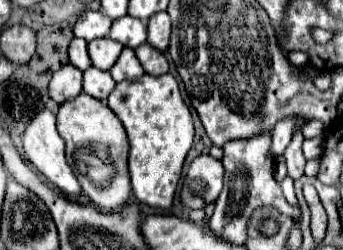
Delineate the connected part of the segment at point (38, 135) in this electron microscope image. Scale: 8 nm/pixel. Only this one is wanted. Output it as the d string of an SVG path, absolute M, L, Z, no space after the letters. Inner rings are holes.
M43 109L43 111L41 111L37 117L33 117L31 123L27 125L25 135L23 135L23 149L25 149L27 161L29 161L31 165L35 165L37 171L39 171L55 189L59 189L65 197L77 199L77 197L81 195L79 181L77 181L73 169L69 167L69 163L67 163L67 159L65 159L65 143L63 143L63 139L57 135L55 115L53 115L49 109Z

